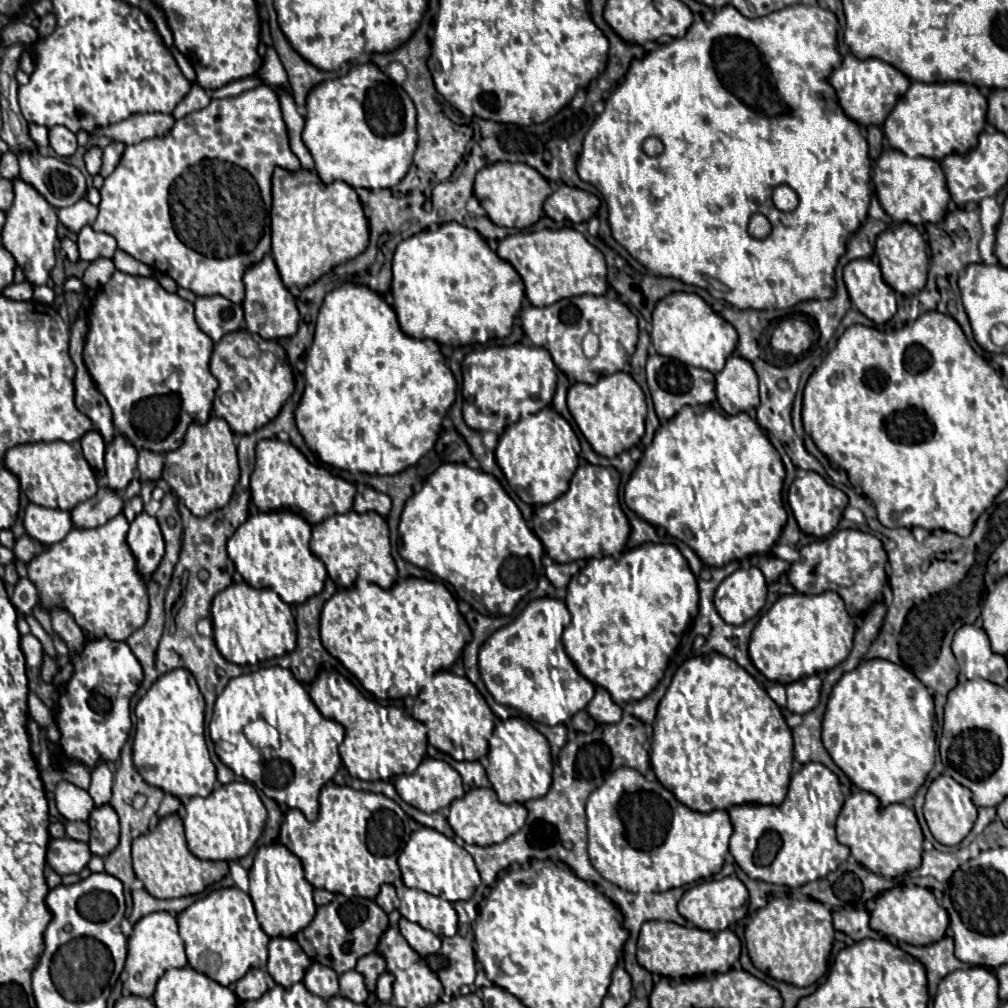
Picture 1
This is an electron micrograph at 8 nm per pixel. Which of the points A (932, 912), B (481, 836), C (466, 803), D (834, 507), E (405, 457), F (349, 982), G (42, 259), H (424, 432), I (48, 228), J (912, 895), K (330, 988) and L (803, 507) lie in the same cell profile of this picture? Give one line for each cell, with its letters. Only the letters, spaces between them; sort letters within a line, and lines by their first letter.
A J
B C
D L
E H
F
G I
K

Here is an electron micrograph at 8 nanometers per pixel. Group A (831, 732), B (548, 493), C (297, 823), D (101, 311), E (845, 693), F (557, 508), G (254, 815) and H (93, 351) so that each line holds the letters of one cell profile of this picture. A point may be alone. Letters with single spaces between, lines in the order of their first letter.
A E
B
C
D H
F
G

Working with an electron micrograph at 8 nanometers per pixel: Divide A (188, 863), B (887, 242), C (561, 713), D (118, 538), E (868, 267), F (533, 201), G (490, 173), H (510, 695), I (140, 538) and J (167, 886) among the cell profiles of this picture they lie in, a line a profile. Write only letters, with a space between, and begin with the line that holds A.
A J
B
C H
D
E
F G
I

